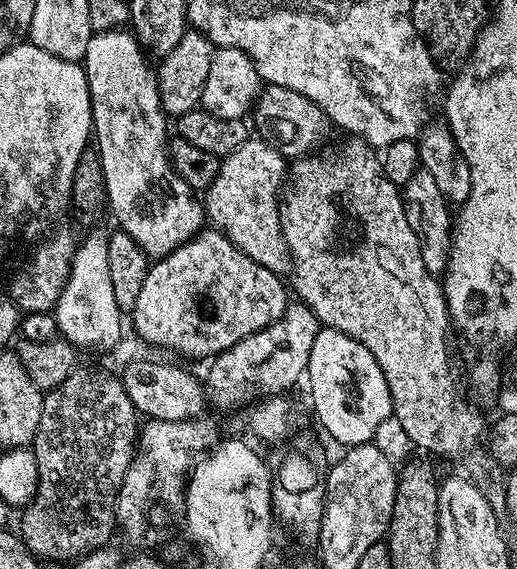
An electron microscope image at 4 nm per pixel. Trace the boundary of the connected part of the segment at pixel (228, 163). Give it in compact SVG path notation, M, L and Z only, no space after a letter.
M251 137L240 149L225 156L218 164L216 181L204 193L204 215L215 228L226 235L232 245L252 257L256 265L272 269L286 277L291 274L290 250L284 241L282 218L278 212L280 196L288 179L287 160L278 148L261 137Z

